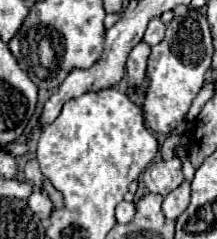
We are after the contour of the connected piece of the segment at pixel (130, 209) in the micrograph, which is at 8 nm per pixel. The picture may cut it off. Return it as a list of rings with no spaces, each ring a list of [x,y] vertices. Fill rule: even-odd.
[[[122,200],[122,202],[116,206],[116,220],[118,220],[118,222],[130,222],[132,218],[134,218],[134,204]]]

